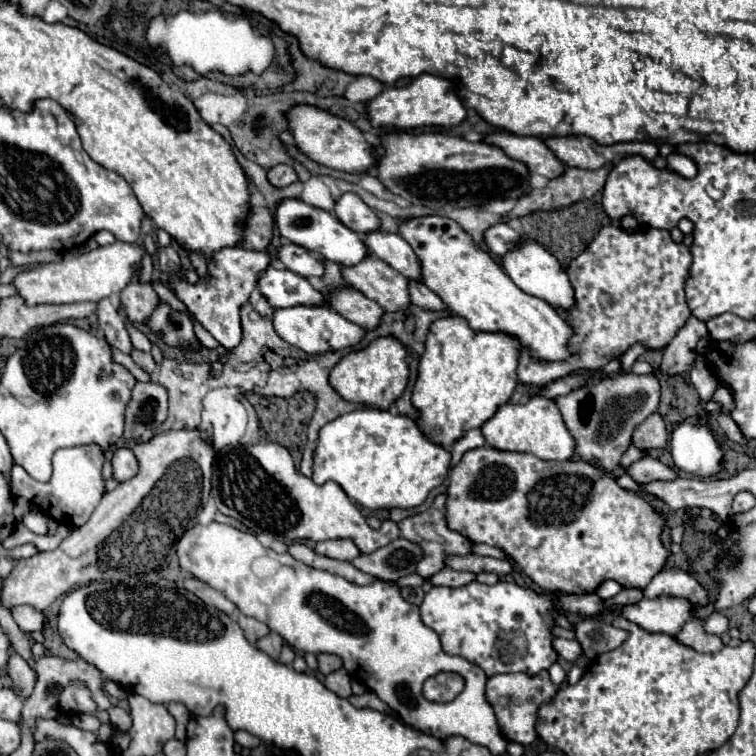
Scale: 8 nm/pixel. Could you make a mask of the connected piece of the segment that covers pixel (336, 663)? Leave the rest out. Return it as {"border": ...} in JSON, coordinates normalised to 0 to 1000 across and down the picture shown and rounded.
{"border":[[[421,865],[421,878],[423,878],[423,889],[429,894],[452,884],[452,873],[442,865]]]}

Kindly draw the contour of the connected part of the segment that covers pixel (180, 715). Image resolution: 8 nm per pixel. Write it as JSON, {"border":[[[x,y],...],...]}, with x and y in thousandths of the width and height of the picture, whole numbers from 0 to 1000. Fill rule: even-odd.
{"border":[[[231,929],[222,933],[222,939],[233,952],[231,976],[242,981],[246,980],[243,976],[246,976],[246,959],[251,951],[250,939],[243,933]]]}

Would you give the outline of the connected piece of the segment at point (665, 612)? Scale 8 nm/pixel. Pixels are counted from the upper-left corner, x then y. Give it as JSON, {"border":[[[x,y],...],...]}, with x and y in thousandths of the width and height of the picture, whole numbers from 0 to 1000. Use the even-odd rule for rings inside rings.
{"border":[[[873,788],[873,791],[852,791],[844,799],[825,802],[823,812],[860,836],[878,836],[894,841],[907,820],[915,815],[915,799],[907,791]]]}

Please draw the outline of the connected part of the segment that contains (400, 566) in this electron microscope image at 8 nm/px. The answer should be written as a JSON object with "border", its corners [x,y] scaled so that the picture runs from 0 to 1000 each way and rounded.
{"border":[[[524,712],[513,722],[505,722],[487,735],[476,733],[474,738],[466,741],[466,746],[479,757],[487,757],[508,770],[516,770],[548,759],[550,746],[558,738],[561,728],[550,717],[542,717],[537,712]]]}

